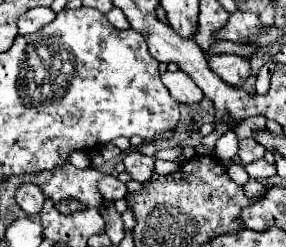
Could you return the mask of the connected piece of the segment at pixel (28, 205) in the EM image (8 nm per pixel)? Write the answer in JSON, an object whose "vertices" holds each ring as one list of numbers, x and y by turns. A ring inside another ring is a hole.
{"vertices":[[23,184,17,188,16,202,24,212,36,214,36,212,40,212,40,208,44,204,44,196,42,196,38,186]]}

